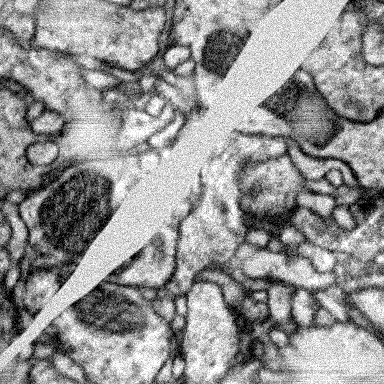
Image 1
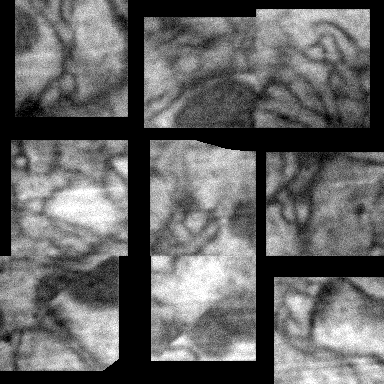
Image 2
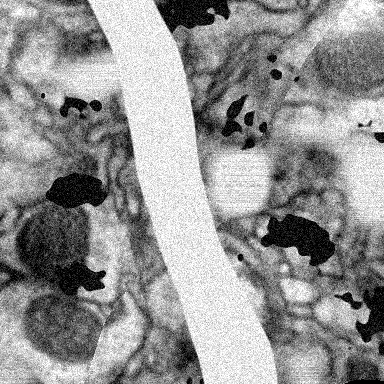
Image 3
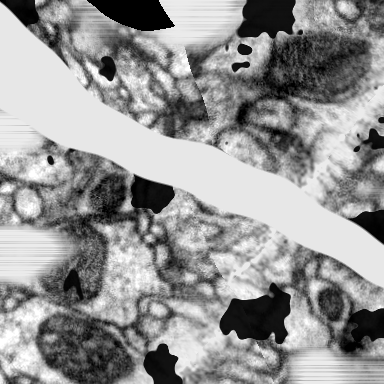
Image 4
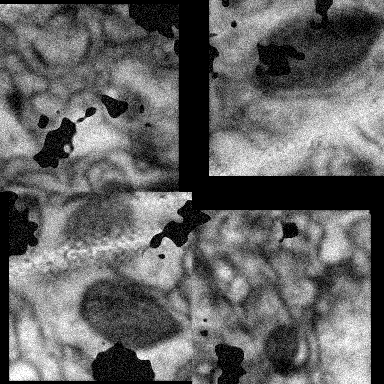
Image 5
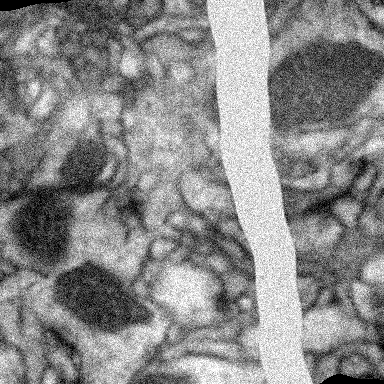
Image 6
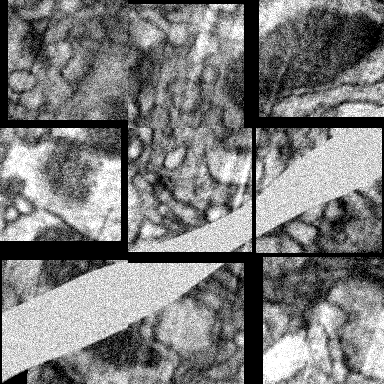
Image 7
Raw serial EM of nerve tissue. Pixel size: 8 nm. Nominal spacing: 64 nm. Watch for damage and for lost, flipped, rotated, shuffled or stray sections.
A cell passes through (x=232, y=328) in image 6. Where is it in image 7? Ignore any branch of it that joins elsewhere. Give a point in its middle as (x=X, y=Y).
(x=217, y=372)

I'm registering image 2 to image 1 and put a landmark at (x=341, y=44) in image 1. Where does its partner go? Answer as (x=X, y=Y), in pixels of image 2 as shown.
(x=206, y=276)

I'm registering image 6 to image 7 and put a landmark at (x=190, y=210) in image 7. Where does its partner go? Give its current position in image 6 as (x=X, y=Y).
(x=202, y=219)

